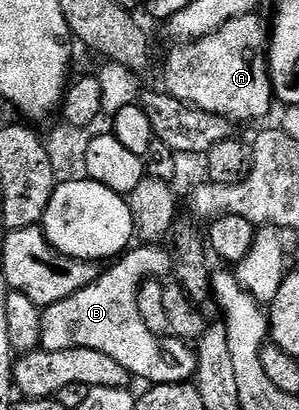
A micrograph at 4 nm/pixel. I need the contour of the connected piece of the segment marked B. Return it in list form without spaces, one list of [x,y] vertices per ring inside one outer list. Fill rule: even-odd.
[[[150,243],[141,247],[143,249],[134,247],[123,253],[109,266],[107,273],[106,270],[99,272],[96,280],[76,291],[76,295],[45,306],[41,310],[40,345],[48,353],[65,349],[100,351],[135,378],[143,377],[154,385],[178,385],[197,374],[198,359],[185,340],[173,335],[158,336],[146,329],[137,310],[137,293],[141,283],[169,274],[170,257],[162,247]]]

